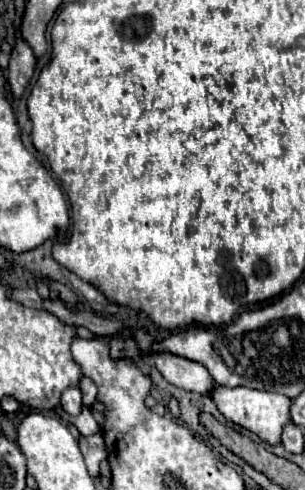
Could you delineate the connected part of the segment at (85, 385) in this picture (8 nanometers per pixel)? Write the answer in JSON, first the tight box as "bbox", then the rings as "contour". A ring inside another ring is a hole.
{"bbox":[79,377,96,407],"contour":[[[82,377],[82,381],[79,383],[80,391],[82,391],[82,399],[84,399],[84,405],[86,407],[92,407],[94,401],[96,401],[96,385],[92,379],[88,377]]]}

